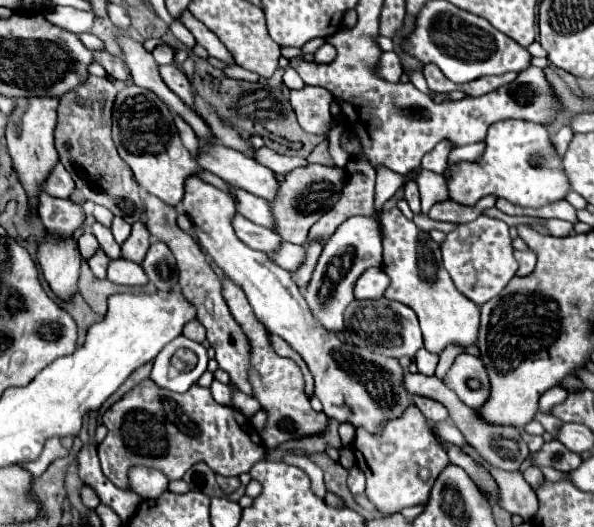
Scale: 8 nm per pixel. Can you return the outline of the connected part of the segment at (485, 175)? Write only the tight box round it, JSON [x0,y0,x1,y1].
[447,119,569,207]

